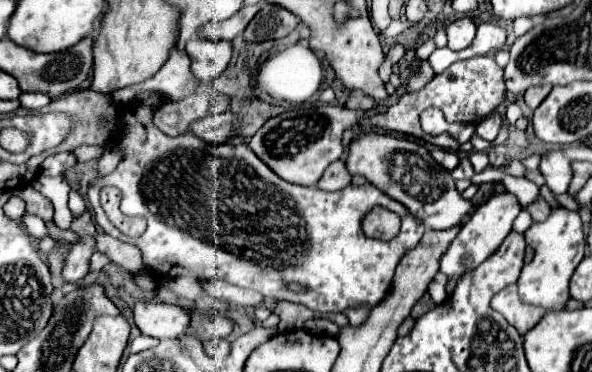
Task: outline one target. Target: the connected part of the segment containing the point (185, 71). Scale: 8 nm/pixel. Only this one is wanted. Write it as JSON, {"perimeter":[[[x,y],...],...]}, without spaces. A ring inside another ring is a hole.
{"perimeter":[[[175,47],[171,57],[167,59],[167,63],[159,69],[159,73],[155,77],[139,83],[139,85],[131,85],[131,87],[123,87],[123,89],[115,91],[113,99],[117,103],[129,103],[139,93],[145,93],[145,91],[161,91],[161,93],[171,95],[173,101],[179,101],[183,97],[189,97],[189,95],[201,91],[201,85],[193,77],[189,57],[179,53]]]}

